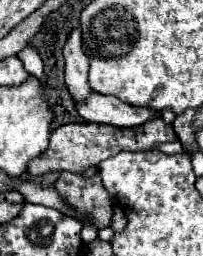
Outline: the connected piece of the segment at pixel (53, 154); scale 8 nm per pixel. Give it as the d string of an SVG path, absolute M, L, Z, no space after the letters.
M151 118L149 122L135 126L135 128L117 128L109 124L65 124L59 126L51 138L49 146L43 154L33 158L29 162L29 174L41 176L47 172L75 172L83 174L89 166L97 166L101 160L111 158L123 150L135 152L135 150L151 150L155 144L165 144L165 142L175 142L177 136L173 132L173 124L165 124L163 118Z

